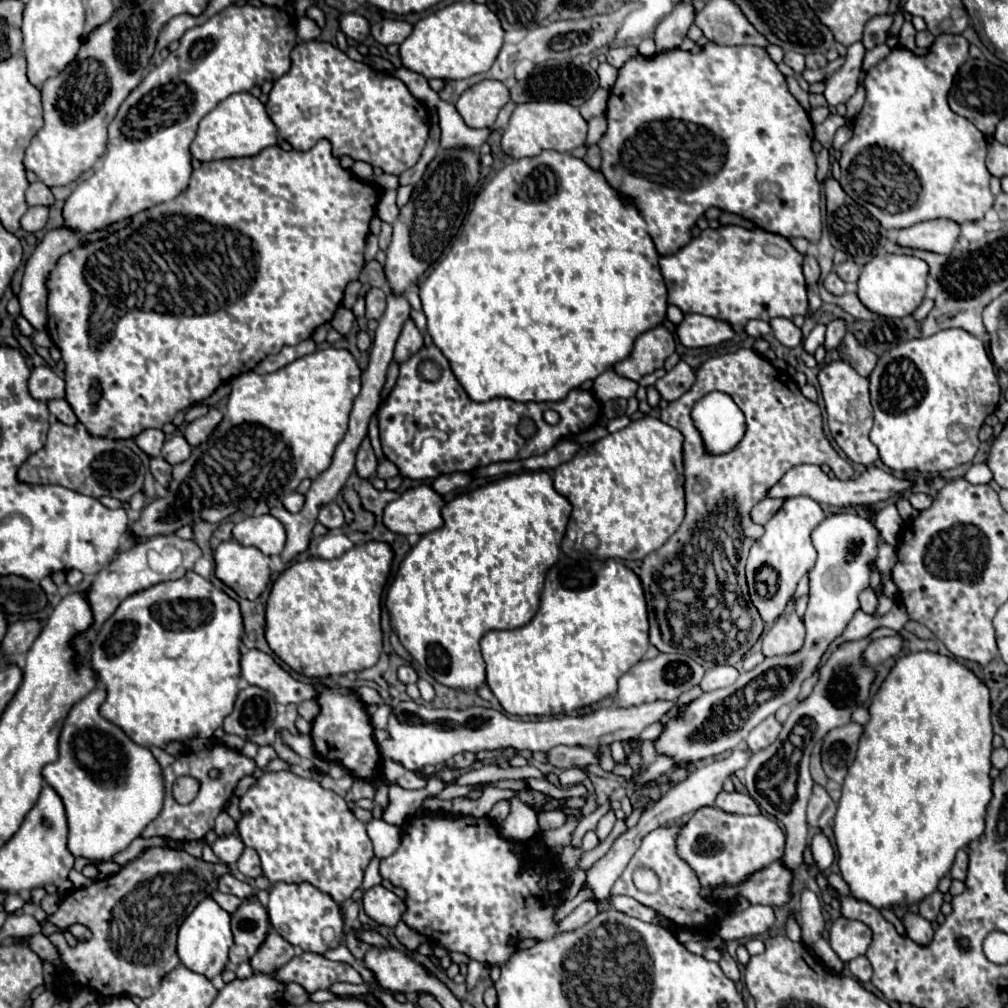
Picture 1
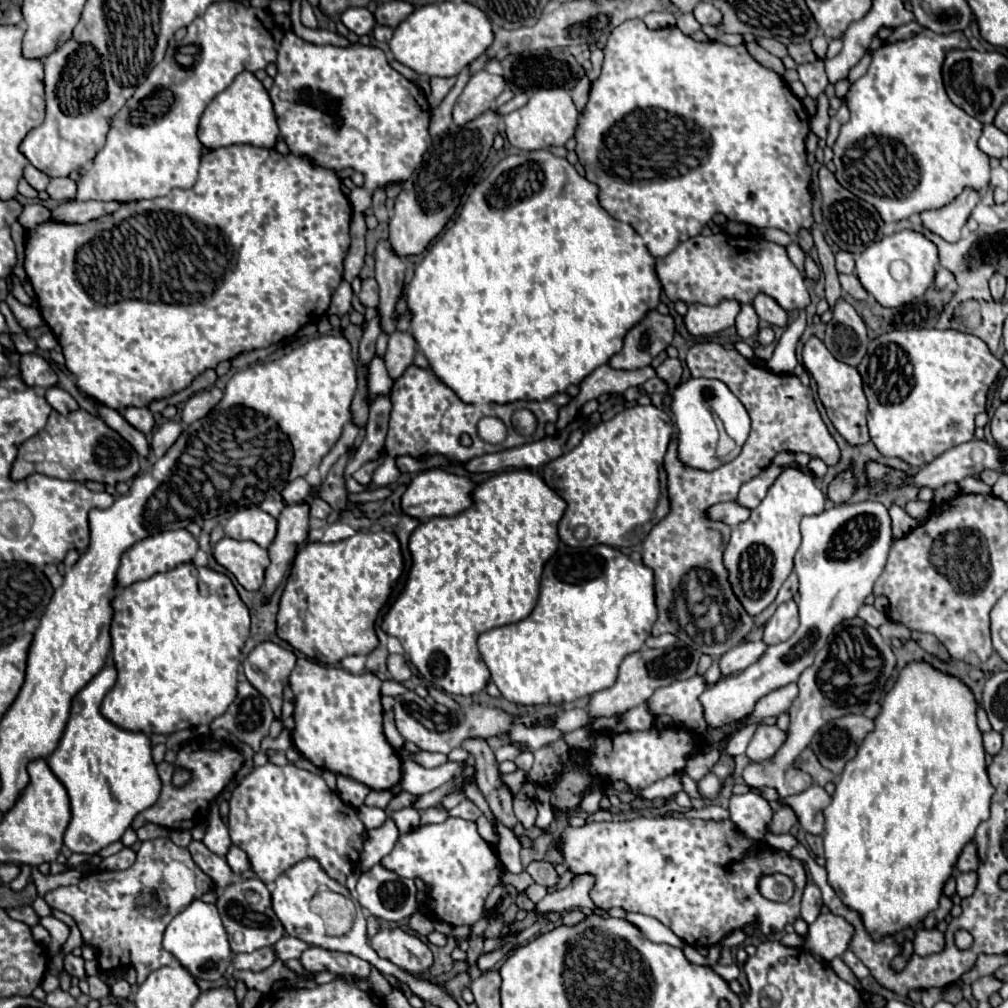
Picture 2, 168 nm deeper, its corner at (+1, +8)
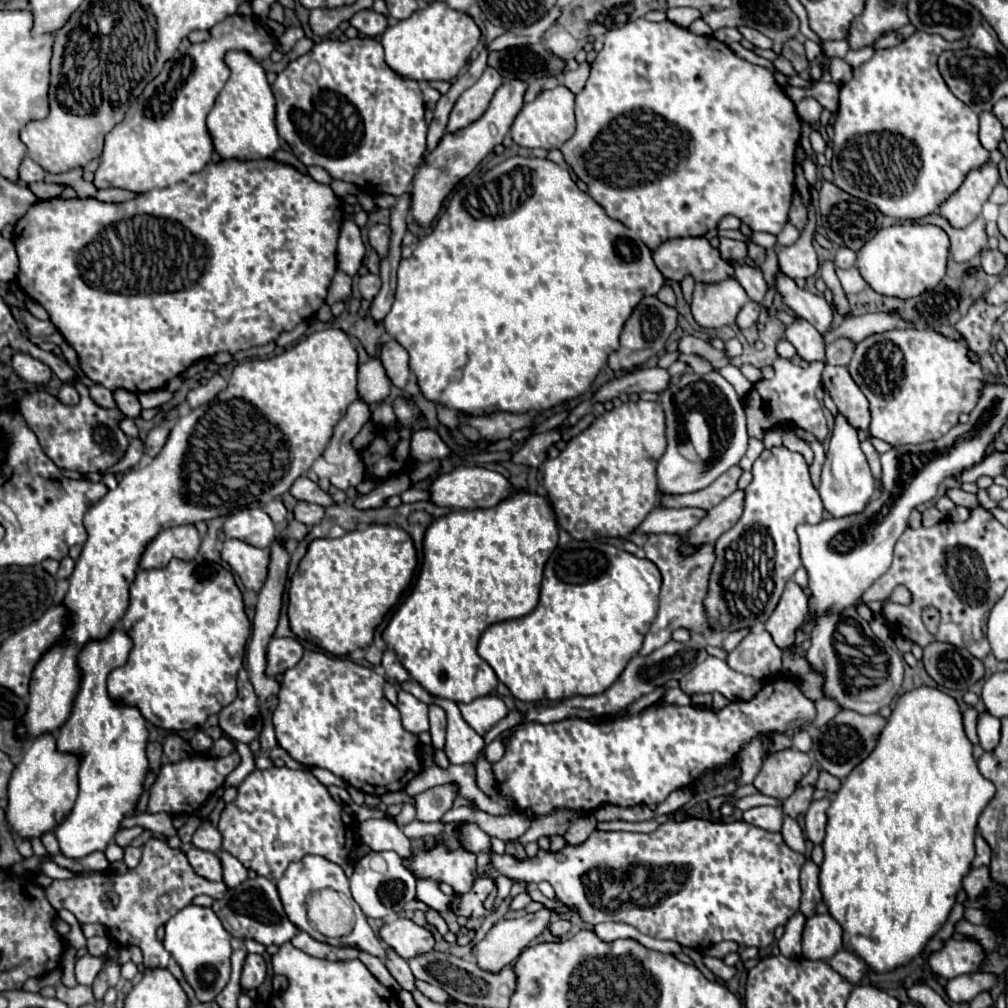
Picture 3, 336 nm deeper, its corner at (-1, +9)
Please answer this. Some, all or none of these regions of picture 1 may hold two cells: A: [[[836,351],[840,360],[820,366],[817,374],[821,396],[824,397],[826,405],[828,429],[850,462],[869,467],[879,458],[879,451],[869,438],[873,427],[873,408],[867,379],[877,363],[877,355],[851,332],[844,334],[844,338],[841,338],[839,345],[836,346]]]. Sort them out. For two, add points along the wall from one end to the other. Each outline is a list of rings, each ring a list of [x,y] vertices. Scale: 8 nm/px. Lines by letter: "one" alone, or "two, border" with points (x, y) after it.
A: two, border (840, 360), (847, 362), (861, 376), (866, 378)

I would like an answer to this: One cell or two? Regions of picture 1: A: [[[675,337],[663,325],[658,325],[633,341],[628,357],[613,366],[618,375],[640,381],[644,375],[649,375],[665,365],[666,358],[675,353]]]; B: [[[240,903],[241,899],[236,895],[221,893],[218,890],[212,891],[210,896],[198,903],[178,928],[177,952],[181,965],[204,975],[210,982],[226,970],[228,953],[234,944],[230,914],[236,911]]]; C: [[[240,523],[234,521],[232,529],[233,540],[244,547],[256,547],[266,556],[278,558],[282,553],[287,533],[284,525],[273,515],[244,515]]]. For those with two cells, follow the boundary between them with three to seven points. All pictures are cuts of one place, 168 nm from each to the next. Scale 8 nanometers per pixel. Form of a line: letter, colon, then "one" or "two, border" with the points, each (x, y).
A: one
B: two, border (208, 896), (219, 906), (229, 914)
C: one

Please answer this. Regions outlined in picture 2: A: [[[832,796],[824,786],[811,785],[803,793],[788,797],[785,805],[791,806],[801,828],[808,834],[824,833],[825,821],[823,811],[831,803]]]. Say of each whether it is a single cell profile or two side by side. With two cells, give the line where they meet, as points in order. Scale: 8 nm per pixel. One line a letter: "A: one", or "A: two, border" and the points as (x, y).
A: one

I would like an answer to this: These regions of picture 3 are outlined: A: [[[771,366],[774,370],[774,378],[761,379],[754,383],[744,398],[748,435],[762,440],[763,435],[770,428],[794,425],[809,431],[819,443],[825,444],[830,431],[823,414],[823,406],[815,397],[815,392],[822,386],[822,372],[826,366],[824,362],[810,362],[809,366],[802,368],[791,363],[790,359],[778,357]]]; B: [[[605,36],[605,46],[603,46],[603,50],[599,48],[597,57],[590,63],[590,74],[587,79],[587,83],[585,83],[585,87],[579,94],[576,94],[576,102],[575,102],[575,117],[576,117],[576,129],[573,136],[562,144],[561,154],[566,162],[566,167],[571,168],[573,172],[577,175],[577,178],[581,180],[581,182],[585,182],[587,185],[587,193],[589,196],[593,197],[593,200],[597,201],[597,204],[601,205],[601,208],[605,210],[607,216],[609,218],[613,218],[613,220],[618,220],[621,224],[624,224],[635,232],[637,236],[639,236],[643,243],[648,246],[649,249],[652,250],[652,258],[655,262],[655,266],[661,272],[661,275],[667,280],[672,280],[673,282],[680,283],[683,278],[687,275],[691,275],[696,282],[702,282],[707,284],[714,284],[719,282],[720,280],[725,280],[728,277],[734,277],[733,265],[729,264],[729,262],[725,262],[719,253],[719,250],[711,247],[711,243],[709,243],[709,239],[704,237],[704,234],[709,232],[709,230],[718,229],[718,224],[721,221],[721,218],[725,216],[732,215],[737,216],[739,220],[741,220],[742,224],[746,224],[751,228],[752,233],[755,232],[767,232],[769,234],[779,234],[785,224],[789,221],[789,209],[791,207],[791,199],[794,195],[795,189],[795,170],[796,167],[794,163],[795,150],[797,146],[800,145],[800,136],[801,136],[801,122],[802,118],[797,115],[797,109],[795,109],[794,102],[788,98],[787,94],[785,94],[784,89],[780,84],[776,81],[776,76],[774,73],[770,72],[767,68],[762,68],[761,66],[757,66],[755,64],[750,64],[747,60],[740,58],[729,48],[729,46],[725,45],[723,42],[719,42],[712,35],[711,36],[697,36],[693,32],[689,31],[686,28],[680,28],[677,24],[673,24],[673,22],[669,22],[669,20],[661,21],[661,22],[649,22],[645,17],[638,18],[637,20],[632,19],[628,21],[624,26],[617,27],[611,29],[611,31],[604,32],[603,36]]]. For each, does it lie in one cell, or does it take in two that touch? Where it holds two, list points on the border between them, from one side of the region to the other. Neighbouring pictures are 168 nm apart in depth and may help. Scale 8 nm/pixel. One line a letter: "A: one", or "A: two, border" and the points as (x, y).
A: one
B: two, border (703, 236), (673, 237), (662, 242), (652, 251)

